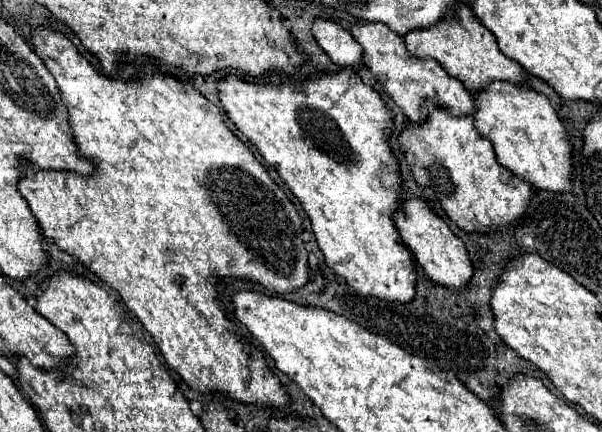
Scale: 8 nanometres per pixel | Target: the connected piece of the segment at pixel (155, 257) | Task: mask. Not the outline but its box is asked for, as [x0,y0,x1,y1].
[18,29,310,407]

